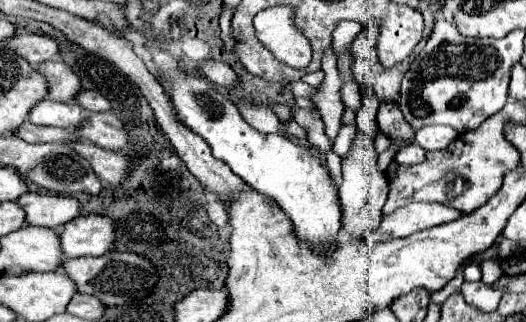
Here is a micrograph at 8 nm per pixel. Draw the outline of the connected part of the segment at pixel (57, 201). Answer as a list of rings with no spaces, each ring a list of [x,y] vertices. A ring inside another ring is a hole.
[[[27,193],[19,201],[27,213],[27,225],[51,227],[57,229],[81,213],[81,203],[75,197],[61,197],[61,195],[39,195]]]

